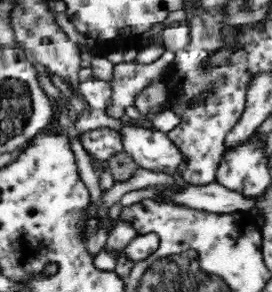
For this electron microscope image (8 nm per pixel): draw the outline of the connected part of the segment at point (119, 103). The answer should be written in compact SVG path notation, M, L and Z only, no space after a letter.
M166 50L161 58L150 64L118 63L114 68L112 88L112 102L104 110L108 118L122 118L126 109L134 105L136 98L154 81L163 80L167 69L170 69L176 53Z

